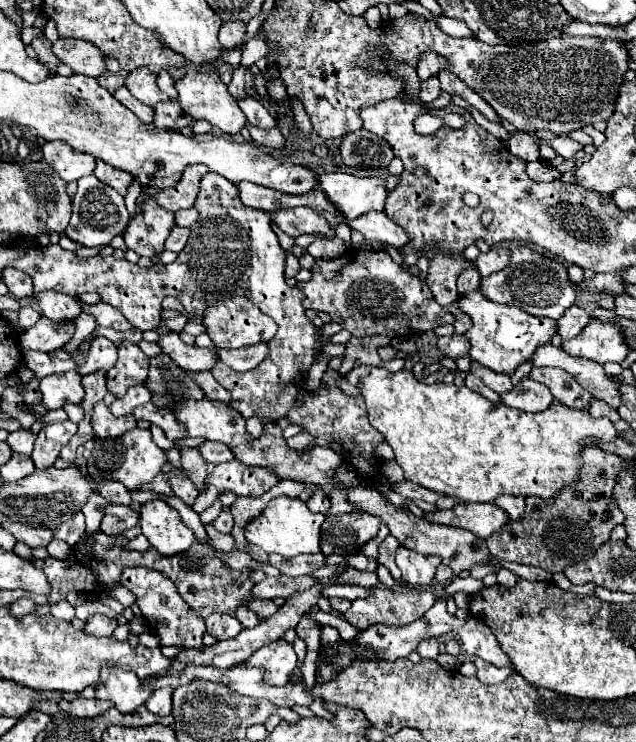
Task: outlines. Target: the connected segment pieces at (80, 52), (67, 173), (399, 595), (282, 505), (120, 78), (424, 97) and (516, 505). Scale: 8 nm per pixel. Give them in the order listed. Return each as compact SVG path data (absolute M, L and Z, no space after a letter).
M58 39L52 43L52 53L68 65L74 73L82 73L88 77L98 77L100 73L106 71L104 67L104 53L92 45L90 41L82 39Z
M50 141L44 145L44 161L54 167L54 171L64 181L78 181L84 175L92 175L96 159L92 155L80 153L62 141Z
M372 587L370 597L352 601L350 609L344 613L344 619L364 631L374 623L384 625L408 625L420 619L432 605L434 595L430 591L392 591Z
M280 495L268 503L268 507L248 523L244 535L252 545L262 547L266 553L280 553L284 557L296 557L300 553L320 553L320 525L324 523L324 515L316 515L308 509L308 505L300 499Z
M106 71L104 75L100 75L98 83L100 83L100 87L104 87L106 91L114 93L118 87L124 85L124 75L126 75L124 71L120 71L120 73L110 73L110 71Z
M430 77L428 81L422 83L420 93L418 93L418 99L420 99L422 103L432 103L438 95L440 95L440 81L438 81L436 77Z
M508 497L508 499L504 499L504 501L496 499L494 503L508 513L508 519L510 519L510 521L518 521L518 519L522 519L522 515L524 515L524 497Z

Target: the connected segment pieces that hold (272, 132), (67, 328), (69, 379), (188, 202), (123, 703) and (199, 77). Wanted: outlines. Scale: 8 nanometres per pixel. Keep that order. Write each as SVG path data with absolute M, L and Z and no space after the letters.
M246 123L246 129L250 131L250 137L252 137L256 143L266 145L266 147L280 149L280 145L282 145L282 141L284 141L284 137L282 137L282 133L278 131L278 127L272 127L272 129L264 131L264 129L258 129L258 127L252 127L250 123Z
M40 317L34 327L20 335L18 343L22 349L50 353L58 347L64 347L76 331L76 323L48 323L48 317Z
M76 371L54 373L40 379L40 391L44 395L46 409L62 409L64 403L80 403L84 397L82 375Z
M188 165L180 177L180 183L176 183L176 187L168 187L168 189L158 191L158 195L156 195L158 205L172 211L172 213L192 207L194 199L198 197L200 179L204 175L206 175L204 165Z
M108 667L102 673L102 683L96 685L96 699L112 701L114 707L122 713L132 713L136 707L144 705L152 695L150 687L142 687L140 679L134 673Z
M190 63L186 65L186 75L182 79L176 81L176 89L178 89L178 99L182 109L192 115L194 119L206 119L208 123L212 123L214 127L218 127L224 133L236 135L240 133L240 129L244 127L246 119L244 113L240 111L236 99L230 95L228 87L222 83L220 79L220 71L216 67L192 67Z

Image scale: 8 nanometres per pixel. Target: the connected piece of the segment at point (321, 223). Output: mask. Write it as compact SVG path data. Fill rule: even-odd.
M294 207L294 209L278 211L274 215L274 221L290 237L300 237L300 235L322 235L324 239L336 237L328 221L308 207Z

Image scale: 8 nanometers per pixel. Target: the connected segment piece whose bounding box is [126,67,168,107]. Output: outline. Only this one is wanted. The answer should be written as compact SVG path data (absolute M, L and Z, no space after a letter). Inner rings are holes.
M138 67L136 71L128 73L126 87L138 101L142 101L150 107L154 107L158 101L168 101L168 95L164 95L156 87L156 75L152 75L152 71L148 71L146 67Z

